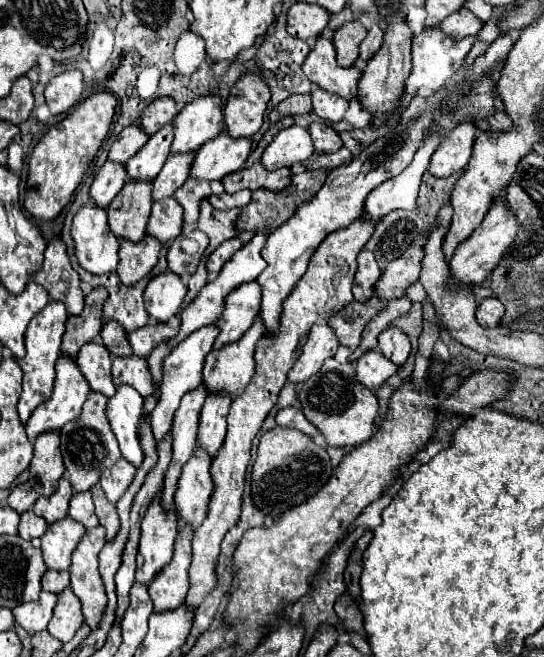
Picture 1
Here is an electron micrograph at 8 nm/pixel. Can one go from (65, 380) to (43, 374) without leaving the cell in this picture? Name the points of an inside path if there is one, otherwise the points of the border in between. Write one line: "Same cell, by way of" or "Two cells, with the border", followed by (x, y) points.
Two cells, with the border (25, 424), (28, 422), (31, 414), (38, 408), (38, 405), (51, 397), (55, 381), (55, 364), (61, 354)

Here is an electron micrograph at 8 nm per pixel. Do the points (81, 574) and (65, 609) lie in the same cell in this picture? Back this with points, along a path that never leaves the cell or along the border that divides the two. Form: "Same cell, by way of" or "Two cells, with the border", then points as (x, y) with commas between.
Two cells, with the border (70, 588), (72, 588), (74, 595), (76, 595), (76, 597), (78, 597), (78, 599), (80, 600), (81, 612), (84, 614), (85, 623)

